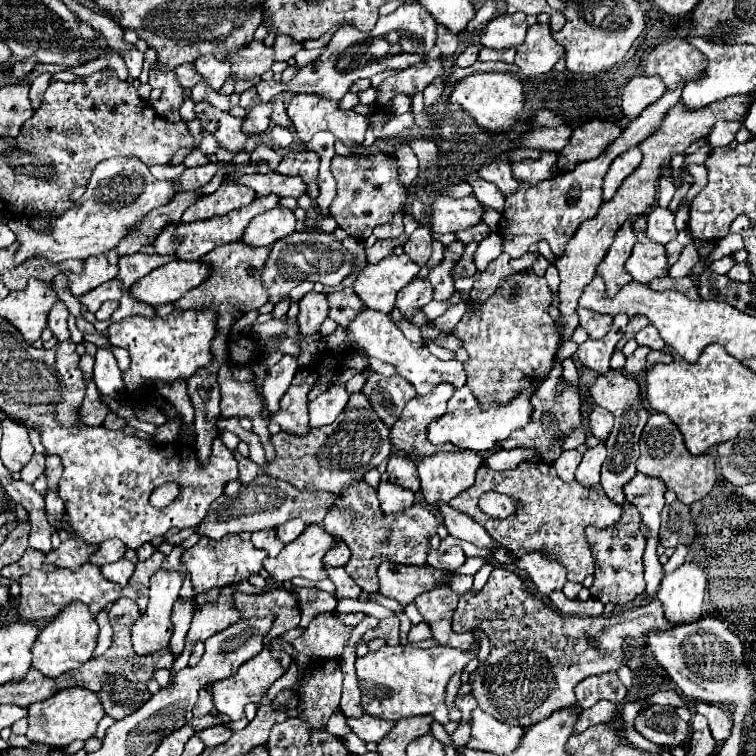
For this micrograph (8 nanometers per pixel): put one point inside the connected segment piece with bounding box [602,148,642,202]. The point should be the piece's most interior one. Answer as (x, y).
(625, 163)

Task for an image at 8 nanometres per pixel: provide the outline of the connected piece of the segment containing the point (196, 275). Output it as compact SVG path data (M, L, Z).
M202 262L182 264L182 272L150 272L138 280L128 294L150 306L162 306L176 302L188 290L196 288L208 278L208 266Z

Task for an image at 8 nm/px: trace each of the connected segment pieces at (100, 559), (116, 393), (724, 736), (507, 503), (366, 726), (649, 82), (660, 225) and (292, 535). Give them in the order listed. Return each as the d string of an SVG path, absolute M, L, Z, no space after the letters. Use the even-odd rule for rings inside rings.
M112 538L112 540L108 540L108 542L98 544L96 552L90 556L90 562L98 564L98 566L104 566L104 564L108 564L108 562L120 560L120 558L124 556L124 552L126 552L126 546L122 544L122 540Z
M100 348L96 354L94 382L102 394L112 396L112 398L120 398L126 392L126 384L122 380L122 372L116 364L116 358L106 348Z
M698 702L696 704L696 712L708 718L710 730L712 730L712 738L716 740L716 744L724 744L730 738L732 732L732 714L716 704L706 704L706 702Z
M484 492L478 500L478 506L492 518L510 518L518 510L518 502L510 496L500 496L500 492Z
M364 714L362 718L348 718L348 726L364 742L380 742L394 724L386 720L378 720L372 714Z
M634 76L622 92L622 112L628 118L636 118L646 106L656 102L664 94L666 86L658 76Z
M652 208L652 212L648 214L648 228L646 234L652 242L658 244L668 244L670 240L674 240L678 236L678 230L674 226L674 214L668 208Z
M290 520L290 522L282 524L280 528L276 528L276 536L278 536L284 544L288 544L290 540L296 540L296 538L304 532L304 528L306 528L306 524L304 524L302 520Z

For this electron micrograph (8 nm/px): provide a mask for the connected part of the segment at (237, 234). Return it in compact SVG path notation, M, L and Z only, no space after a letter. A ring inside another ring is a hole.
M268 194L268 196L264 196L264 198L256 198L250 206L244 206L244 208L240 208L240 210L228 212L228 216L216 216L216 218L208 218L208 220L196 220L196 222L190 222L190 224L180 224L178 230L176 230L176 236L182 238L182 244L180 244L180 248L176 250L178 258L180 258L180 260L198 260L200 256L208 254L208 252L214 250L216 246L222 246L222 244L240 240L240 238L244 236L244 230L246 230L248 222L250 222L254 216L258 216L258 214L262 214L262 212L266 212L266 210L272 210L272 208L276 208L276 206L280 206L280 196Z

